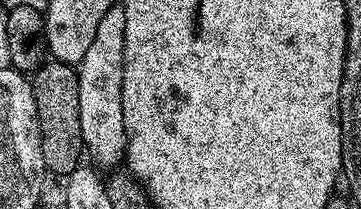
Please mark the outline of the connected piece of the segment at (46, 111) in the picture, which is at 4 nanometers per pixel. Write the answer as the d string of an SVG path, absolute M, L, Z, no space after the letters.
M45 61L31 72L30 82L34 101L38 105L38 121L42 137L42 157L49 172L57 171L60 177L67 177L75 167L81 166L80 154L86 148L82 141L82 125L78 113L77 68L71 63Z

